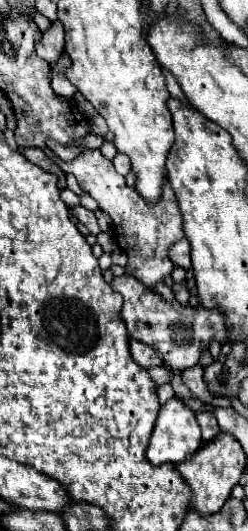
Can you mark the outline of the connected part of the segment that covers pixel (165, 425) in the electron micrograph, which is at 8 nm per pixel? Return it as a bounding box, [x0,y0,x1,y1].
[146,397,200,465]

